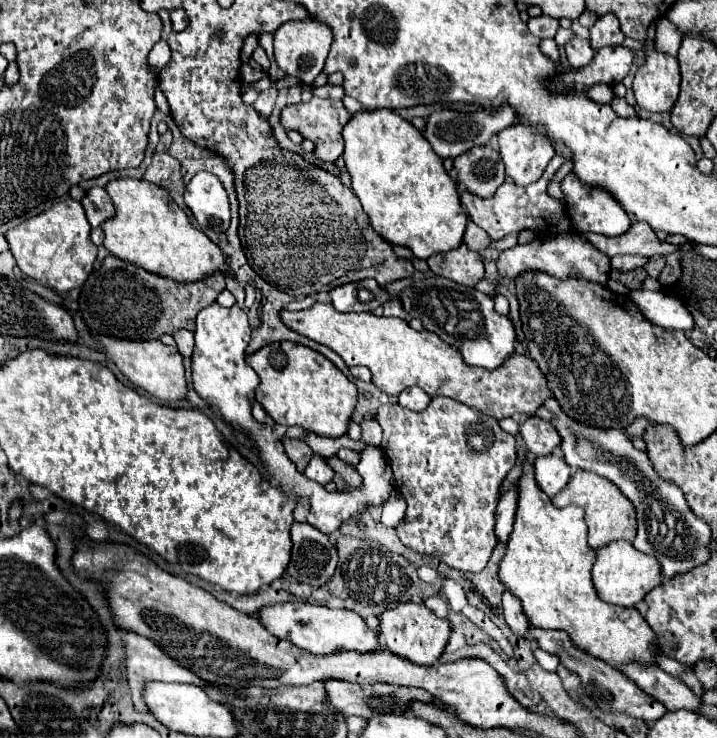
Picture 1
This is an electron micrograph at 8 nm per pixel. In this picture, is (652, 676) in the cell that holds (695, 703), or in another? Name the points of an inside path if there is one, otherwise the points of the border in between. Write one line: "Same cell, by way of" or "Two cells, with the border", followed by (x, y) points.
Same cell, by way of (654, 671)

